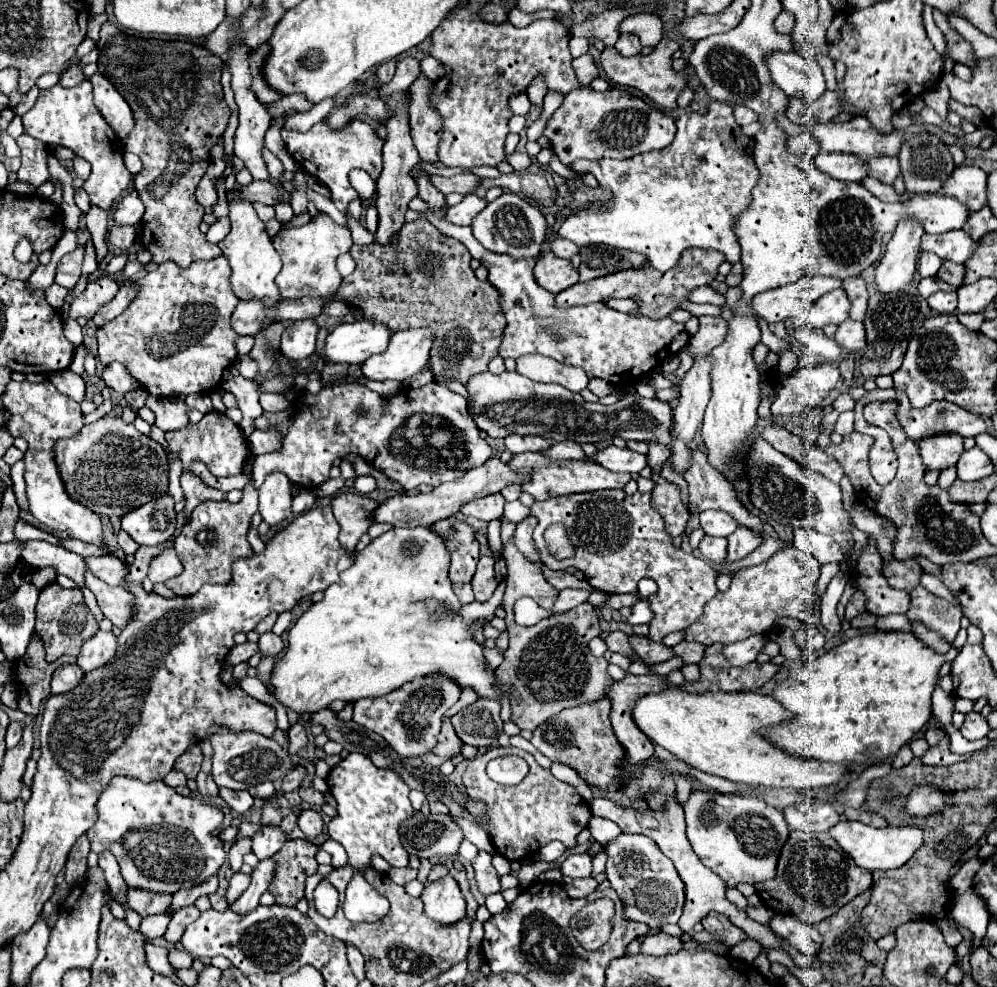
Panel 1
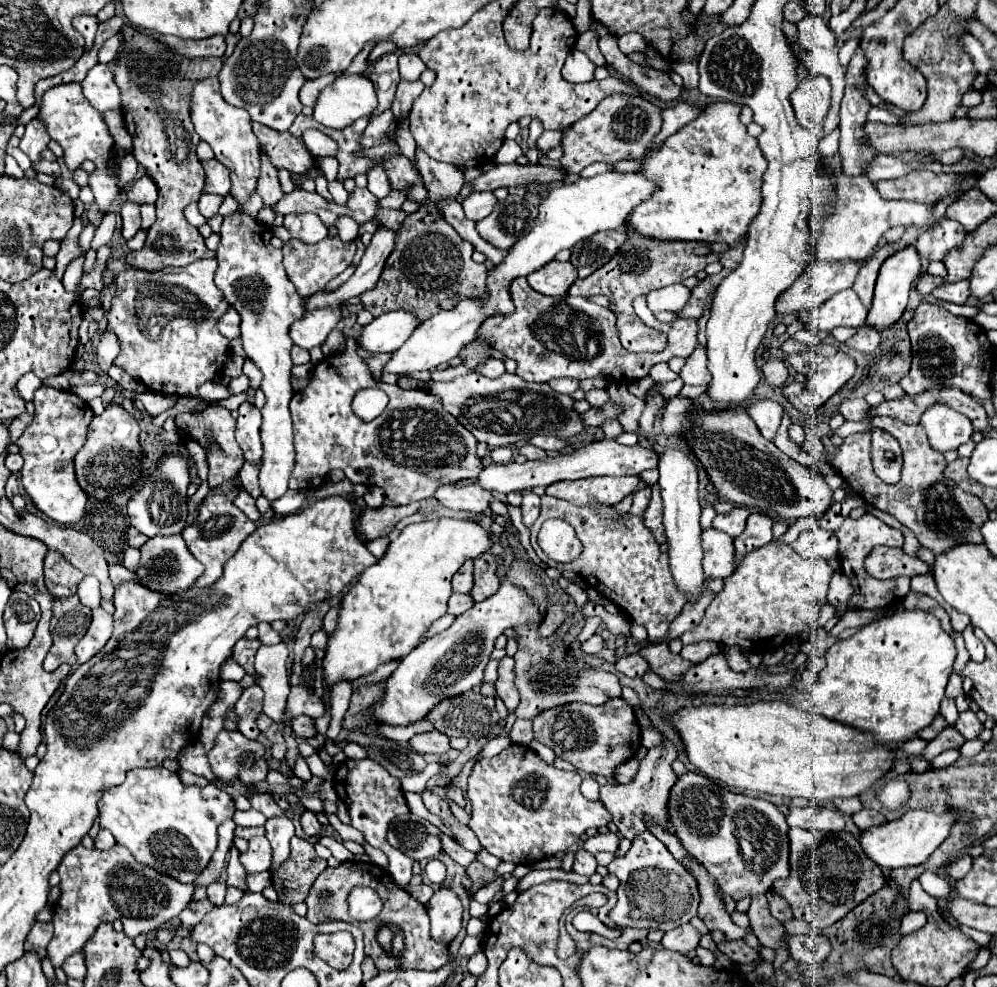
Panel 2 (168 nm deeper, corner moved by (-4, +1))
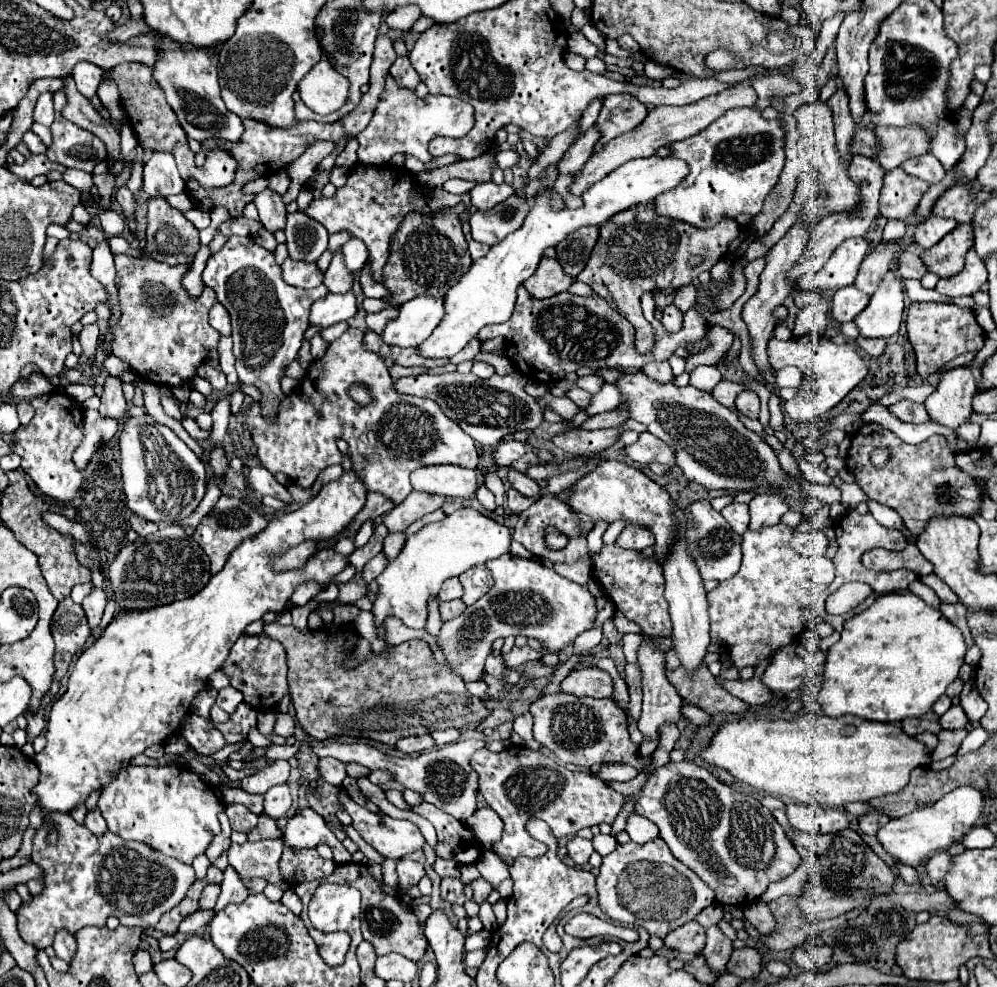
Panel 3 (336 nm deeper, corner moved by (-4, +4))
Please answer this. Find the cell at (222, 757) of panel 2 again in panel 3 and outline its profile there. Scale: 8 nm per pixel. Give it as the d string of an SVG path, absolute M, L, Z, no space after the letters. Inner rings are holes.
M187 714L183 718L181 734L187 740L187 744L199 754L213 754L225 746L223 734L211 728L209 718L201 718L195 714Z

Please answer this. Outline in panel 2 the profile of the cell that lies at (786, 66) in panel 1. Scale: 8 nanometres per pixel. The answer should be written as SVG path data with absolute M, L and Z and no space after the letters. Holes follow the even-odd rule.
M809 73L805 79L799 81L797 89L791 93L791 103L795 109L797 121L817 135L823 137L823 119L831 105L831 83L829 77L819 73Z

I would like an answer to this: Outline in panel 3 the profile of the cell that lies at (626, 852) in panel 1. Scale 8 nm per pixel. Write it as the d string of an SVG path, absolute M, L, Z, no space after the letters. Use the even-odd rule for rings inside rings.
M661 838L645 844L617 844L617 848L603 856L601 872L597 876L597 894L601 910L615 922L641 926L651 936L665 938L671 930L691 922L703 908L715 902L713 890L683 866Z

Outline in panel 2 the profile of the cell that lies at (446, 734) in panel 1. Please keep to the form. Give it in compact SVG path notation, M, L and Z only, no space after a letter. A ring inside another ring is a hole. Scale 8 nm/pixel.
M429 731L429 733L419 733L419 735L415 735L411 741L409 741L409 745L413 747L413 751L417 751L417 753L421 753L421 755L443 755L443 753L447 753L449 749L451 749L451 745L449 745L449 737L447 735L443 735L441 731Z

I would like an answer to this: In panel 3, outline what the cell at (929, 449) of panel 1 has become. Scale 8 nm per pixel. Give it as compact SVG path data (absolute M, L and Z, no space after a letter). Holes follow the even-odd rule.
M967 366L949 370L939 382L937 390L925 400L925 408L937 424L955 430L973 414L971 400L977 392L977 382Z

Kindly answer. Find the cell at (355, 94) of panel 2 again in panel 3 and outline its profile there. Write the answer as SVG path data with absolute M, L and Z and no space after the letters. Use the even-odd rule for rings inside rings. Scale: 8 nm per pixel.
M321 58L297 84L301 100L317 114L329 114L347 102L349 80L333 70L327 58Z

